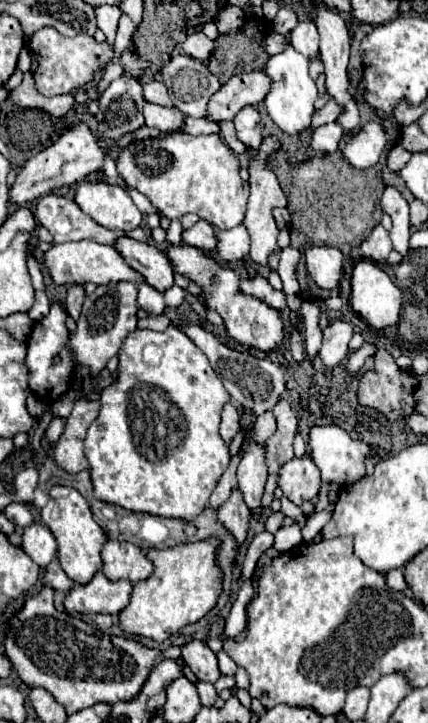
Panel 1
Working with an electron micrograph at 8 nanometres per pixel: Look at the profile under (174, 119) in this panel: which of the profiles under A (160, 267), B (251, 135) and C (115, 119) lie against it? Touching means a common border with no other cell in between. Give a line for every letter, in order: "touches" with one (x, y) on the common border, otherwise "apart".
A: apart
B: apart
C: touches (142, 112)

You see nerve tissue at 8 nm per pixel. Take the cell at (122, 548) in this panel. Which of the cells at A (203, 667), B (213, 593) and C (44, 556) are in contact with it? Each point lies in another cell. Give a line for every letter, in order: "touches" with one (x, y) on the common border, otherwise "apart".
A: apart
B: touches (152, 563)
C: apart

